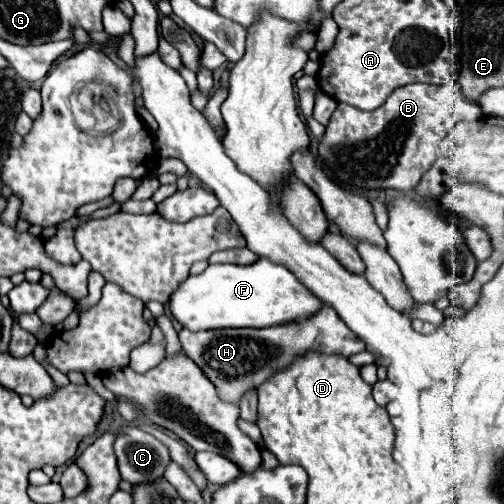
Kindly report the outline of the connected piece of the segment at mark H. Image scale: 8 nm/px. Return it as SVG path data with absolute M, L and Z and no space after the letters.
M324 306L318 314L306 320L270 326L270 328L228 328L228 330L202 330L192 332L182 328L178 332L180 344L184 344L184 354L200 366L202 374L216 386L218 396L224 402L238 404L244 392L256 390L276 372L290 366L296 356L312 350L320 354L340 354L344 358L362 352L364 342L340 320L340 316Z

